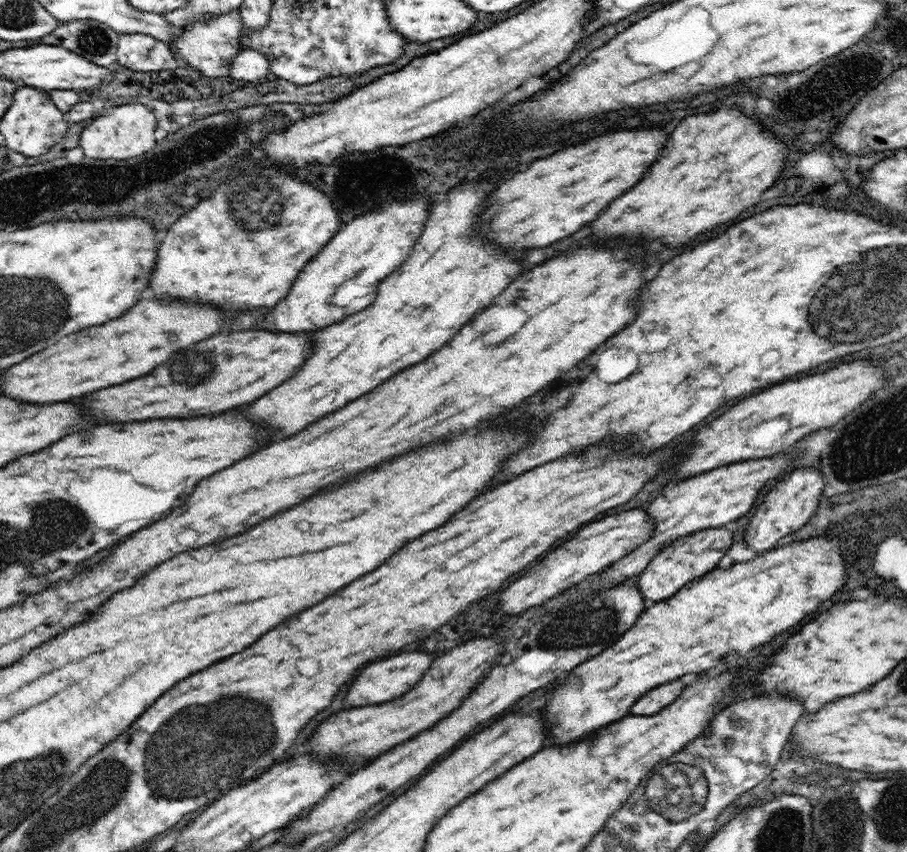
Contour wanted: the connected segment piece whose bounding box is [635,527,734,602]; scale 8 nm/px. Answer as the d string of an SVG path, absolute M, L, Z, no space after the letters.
M725 527L699 530L672 541L660 551L660 554L652 558L639 577L635 578L644 600L650 598L650 600L660 602L664 598L672 598L686 582L700 578L718 567L718 562L728 552L733 542L732 531Z

